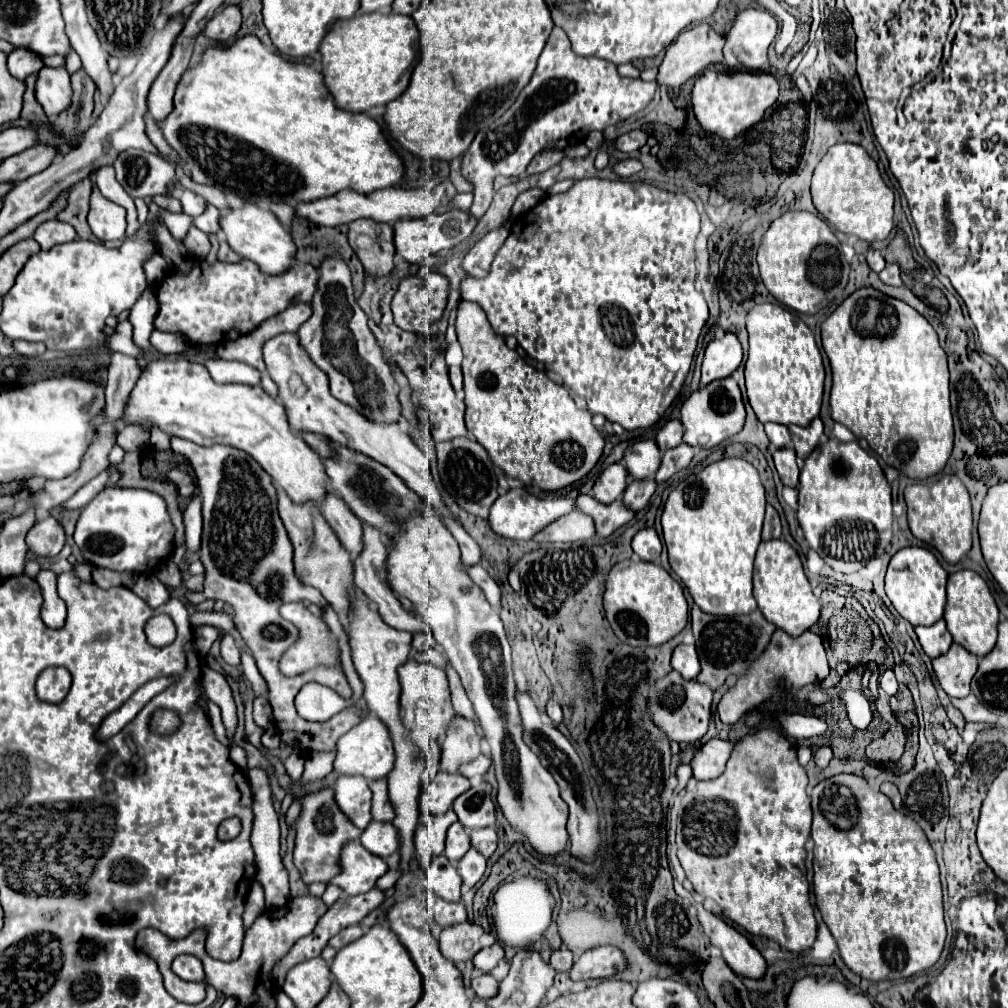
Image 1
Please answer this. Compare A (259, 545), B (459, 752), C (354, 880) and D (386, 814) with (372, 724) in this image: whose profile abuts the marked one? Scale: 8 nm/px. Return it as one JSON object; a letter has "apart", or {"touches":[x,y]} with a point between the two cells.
{"A":{"touches":[349,730]},"B":"apart","C":"apart","D":{"touches":[377,779]}}

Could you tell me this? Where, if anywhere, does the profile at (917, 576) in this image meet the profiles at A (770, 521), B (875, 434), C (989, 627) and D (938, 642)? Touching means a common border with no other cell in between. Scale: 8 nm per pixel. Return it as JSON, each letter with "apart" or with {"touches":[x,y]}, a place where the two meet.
{"A":"apart","B":"apart","C":{"touches":[945,596]},"D":{"touches":[928,625]}}

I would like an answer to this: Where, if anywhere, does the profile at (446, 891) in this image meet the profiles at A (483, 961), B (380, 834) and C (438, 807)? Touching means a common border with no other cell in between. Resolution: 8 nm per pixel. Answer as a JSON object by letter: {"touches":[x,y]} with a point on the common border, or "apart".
{"A":"apart","B":"apart","C":"apart"}

